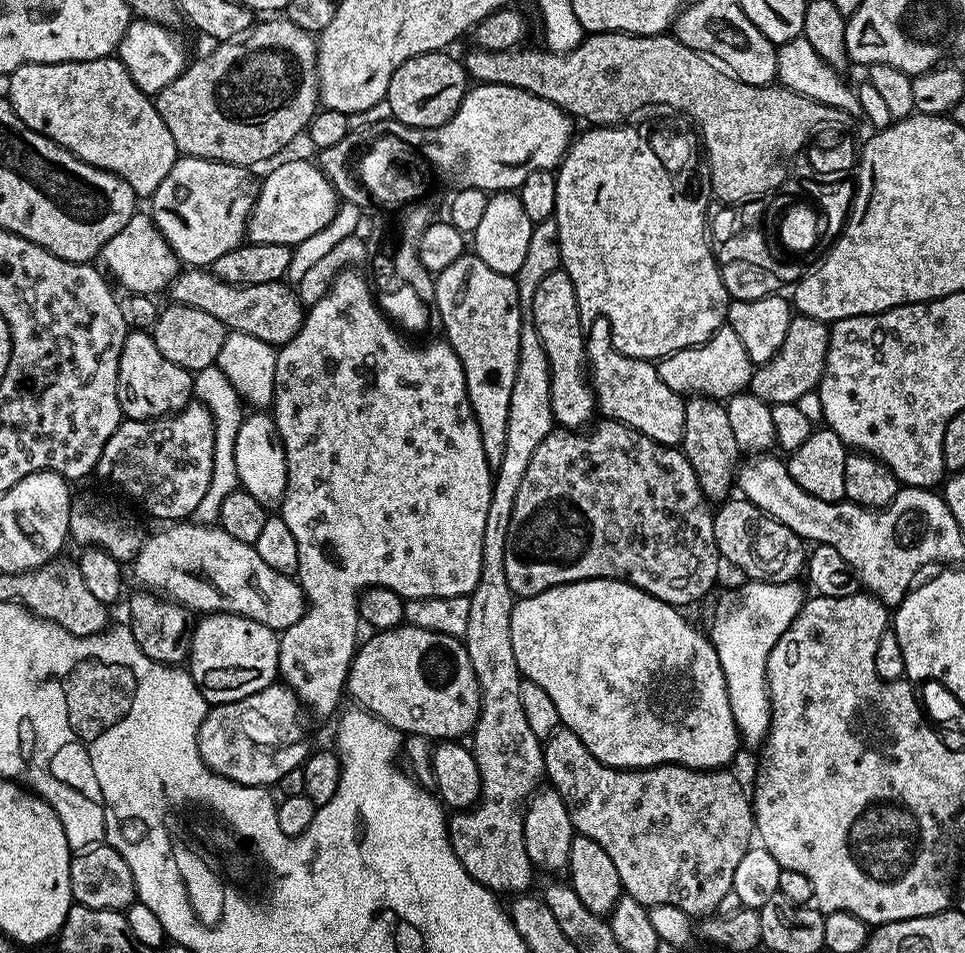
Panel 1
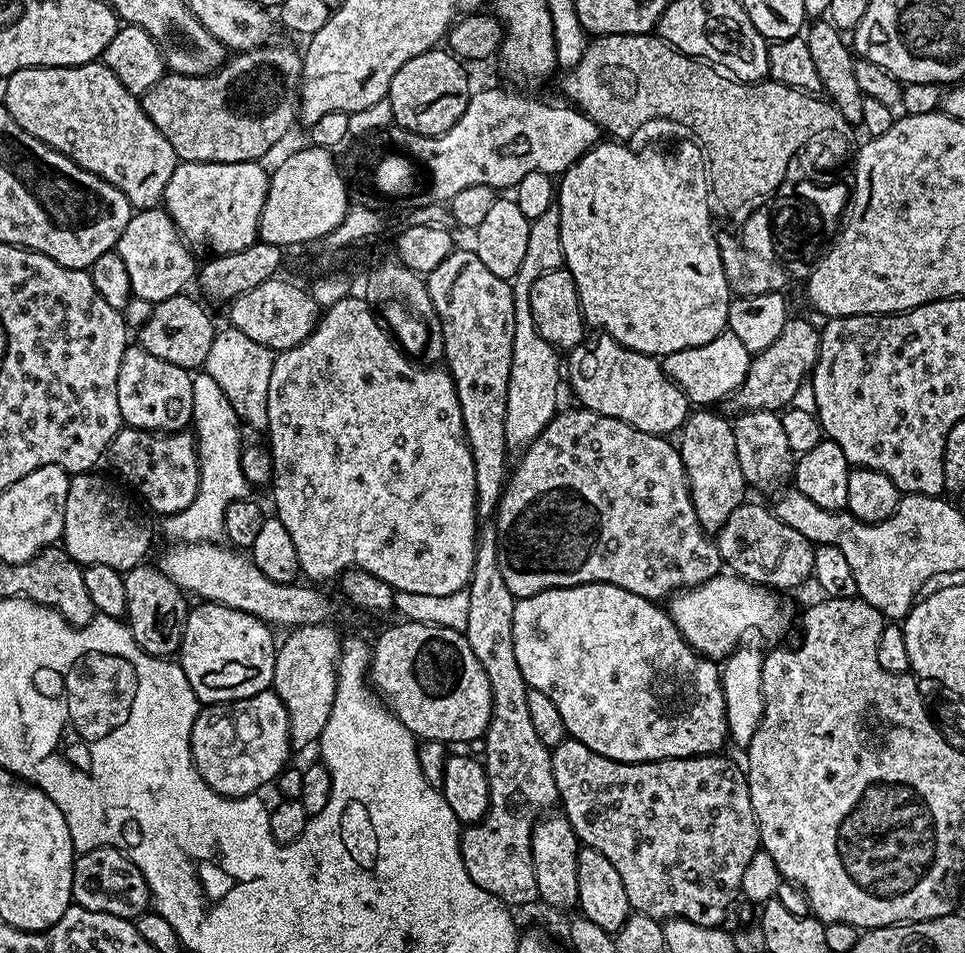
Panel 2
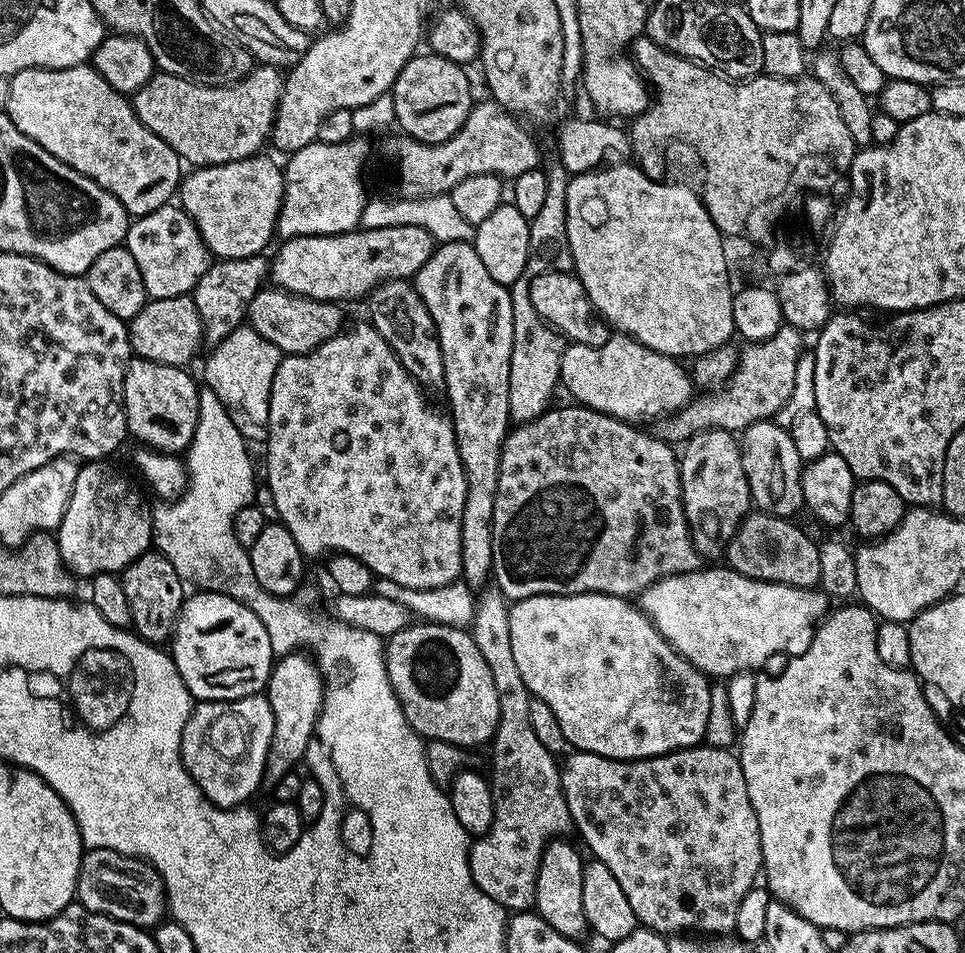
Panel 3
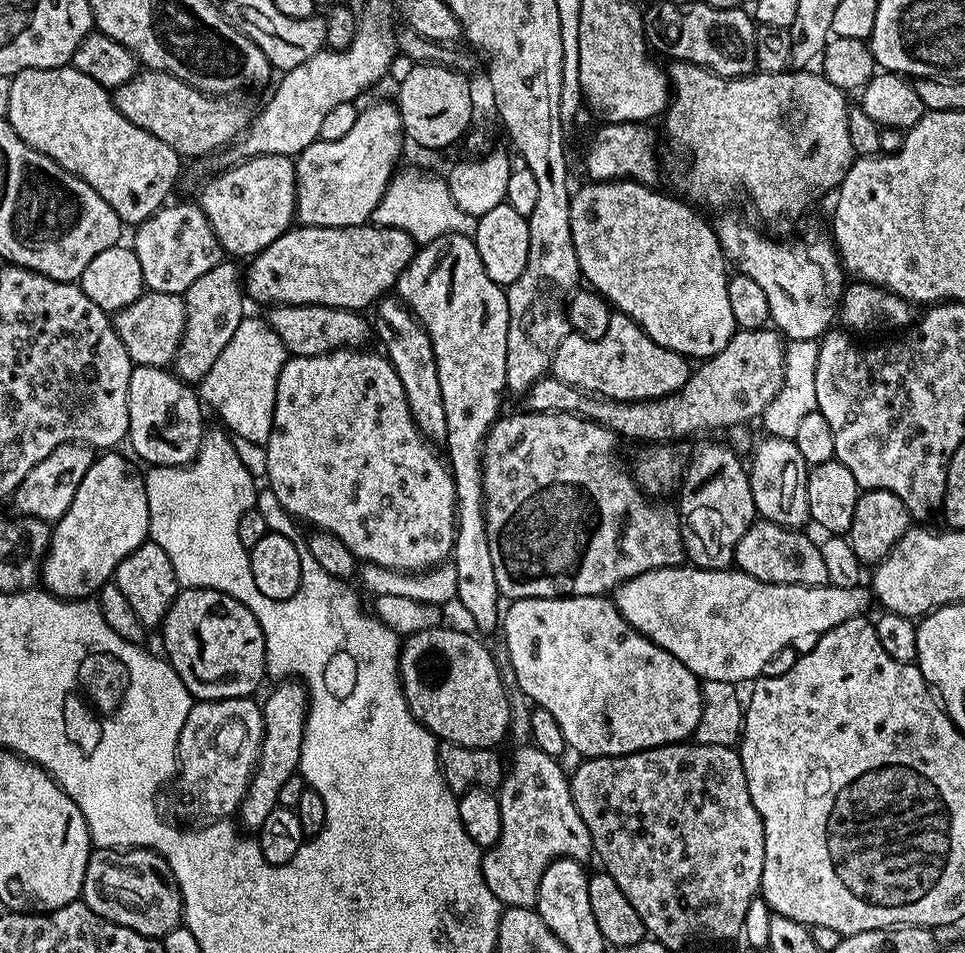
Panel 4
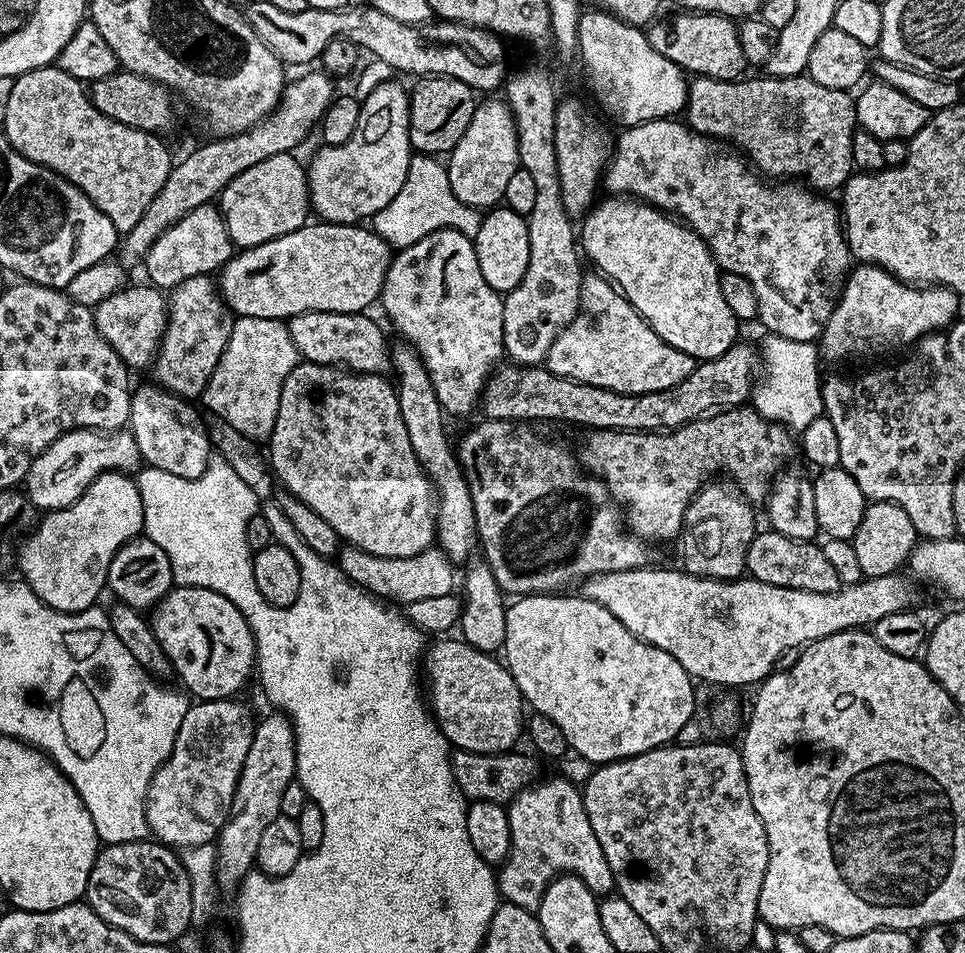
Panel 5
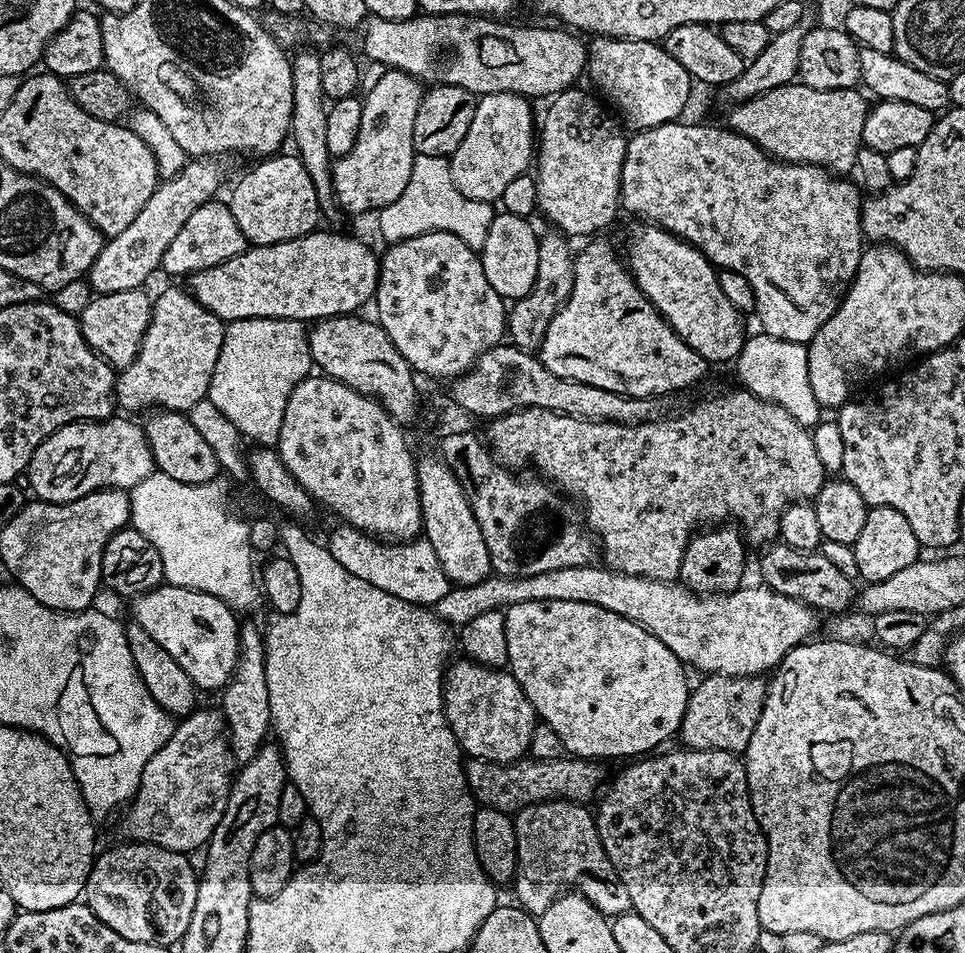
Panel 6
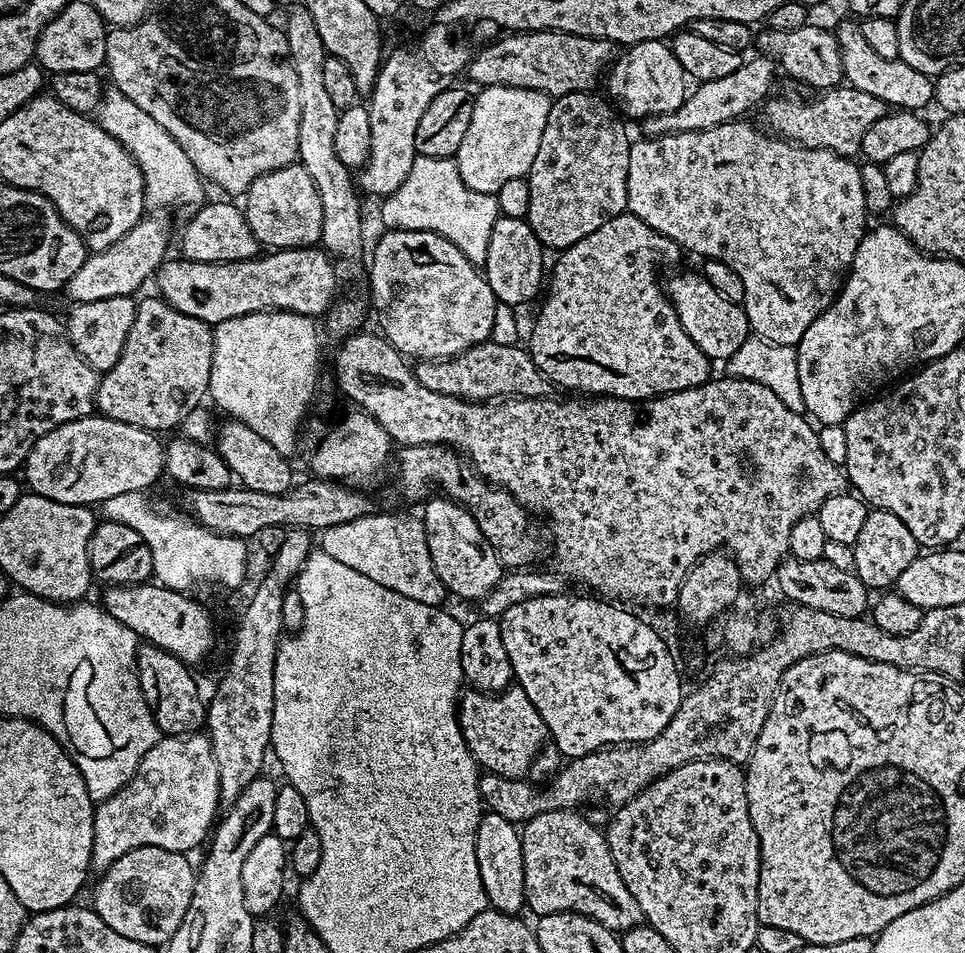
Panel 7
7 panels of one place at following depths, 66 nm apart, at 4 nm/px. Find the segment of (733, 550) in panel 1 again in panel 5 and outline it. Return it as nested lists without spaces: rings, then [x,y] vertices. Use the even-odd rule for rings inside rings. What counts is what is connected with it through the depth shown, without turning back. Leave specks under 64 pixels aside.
[[[771,530],[757,531],[746,554],[747,575],[758,582],[770,582],[770,586],[786,586],[790,590],[810,590],[813,594],[830,594],[842,587],[838,573],[826,558],[823,547],[811,540],[786,538]]]

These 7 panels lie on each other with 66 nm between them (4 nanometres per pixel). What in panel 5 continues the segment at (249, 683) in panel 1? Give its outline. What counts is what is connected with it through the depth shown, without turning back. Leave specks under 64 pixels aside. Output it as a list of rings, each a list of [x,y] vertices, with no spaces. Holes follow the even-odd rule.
[[[176,586],[151,609],[150,623],[154,638],[158,638],[172,663],[175,679],[180,679],[197,701],[235,697],[251,676],[253,679],[257,667],[256,635],[230,598],[212,589]]]

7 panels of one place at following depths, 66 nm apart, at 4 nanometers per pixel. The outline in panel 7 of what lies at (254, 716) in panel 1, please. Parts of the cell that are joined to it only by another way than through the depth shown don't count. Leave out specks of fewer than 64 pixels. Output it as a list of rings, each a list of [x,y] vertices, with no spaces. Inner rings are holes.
[[[193,734],[190,736],[166,736],[161,735],[160,741],[155,744],[148,753],[142,758],[140,768],[137,770],[132,780],[122,789],[114,793],[110,798],[99,801],[95,805],[92,821],[94,822],[94,842],[92,843],[92,868],[97,873],[103,872],[109,868],[114,862],[118,862],[118,858],[122,858],[122,854],[126,854],[130,850],[138,850],[142,846],[162,846],[162,850],[174,850],[175,852],[191,853],[191,848],[196,848],[205,843],[209,839],[210,833],[213,831],[214,825],[218,820],[218,813],[221,811],[220,803],[220,787],[218,786],[218,762],[214,762],[214,754],[212,753],[212,744],[208,741],[207,735]]]

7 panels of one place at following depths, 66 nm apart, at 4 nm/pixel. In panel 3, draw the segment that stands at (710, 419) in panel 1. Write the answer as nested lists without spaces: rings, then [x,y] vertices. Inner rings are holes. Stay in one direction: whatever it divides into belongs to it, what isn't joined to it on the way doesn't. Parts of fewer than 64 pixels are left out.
[[[721,428],[702,430],[684,443],[678,459],[684,513],[694,546],[701,557],[723,557],[728,551],[730,538],[734,538],[738,526],[753,507],[737,437]]]

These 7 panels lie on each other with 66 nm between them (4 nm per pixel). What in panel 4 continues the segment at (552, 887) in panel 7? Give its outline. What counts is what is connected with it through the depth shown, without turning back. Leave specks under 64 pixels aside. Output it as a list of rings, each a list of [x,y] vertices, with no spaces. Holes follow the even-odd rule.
[[[525,742],[521,748],[512,752],[512,764],[510,760],[498,789],[502,834],[498,834],[498,842],[483,853],[480,861],[482,878],[486,886],[490,886],[490,894],[494,894],[501,905],[509,908],[535,908],[536,891],[542,882],[542,874],[546,874],[546,866],[553,864],[557,858],[584,862],[587,856],[593,855],[590,830],[586,830],[586,822],[582,822],[582,814],[578,814],[578,806],[574,806],[570,776],[567,771],[560,769],[560,763],[557,757],[538,750],[531,742]]]

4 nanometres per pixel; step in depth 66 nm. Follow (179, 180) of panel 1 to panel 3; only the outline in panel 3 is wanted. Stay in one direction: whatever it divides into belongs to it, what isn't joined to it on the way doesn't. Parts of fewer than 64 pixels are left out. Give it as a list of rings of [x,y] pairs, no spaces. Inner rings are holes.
[[[265,154],[229,164],[197,167],[185,175],[178,189],[178,204],[198,226],[208,251],[221,260],[261,255],[277,235],[276,216],[284,198],[284,169]]]

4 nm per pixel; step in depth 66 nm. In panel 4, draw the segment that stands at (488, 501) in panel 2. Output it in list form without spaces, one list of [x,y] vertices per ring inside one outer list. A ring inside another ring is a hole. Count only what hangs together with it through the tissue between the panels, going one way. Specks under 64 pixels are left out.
[[[457,232],[439,236],[429,244],[417,247],[415,258],[397,278],[394,292],[416,315],[424,332],[430,336],[430,342],[434,346],[434,362],[438,362],[438,382],[442,386],[442,406],[446,406],[448,427],[443,443],[448,447],[446,460],[452,469],[456,486],[456,537],[450,557],[454,574],[458,574],[456,600],[468,611],[473,624],[471,627],[477,633],[492,632],[495,628],[497,631],[502,620],[502,597],[494,578],[490,538],[486,534],[482,466],[484,439],[488,437],[492,423],[501,415],[500,391],[503,393],[506,388],[506,330],[510,326],[508,294],[501,285],[493,282],[490,274],[486,274],[486,266],[482,266],[475,239]]]

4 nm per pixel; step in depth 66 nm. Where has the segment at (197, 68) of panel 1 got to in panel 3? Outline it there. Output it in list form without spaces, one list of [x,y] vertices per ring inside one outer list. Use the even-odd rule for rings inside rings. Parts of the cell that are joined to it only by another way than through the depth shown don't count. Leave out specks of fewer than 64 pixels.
[[[260,64],[253,67],[252,71],[246,73],[241,80],[235,84],[196,84],[192,80],[187,80],[181,76],[175,76],[169,72],[157,71],[141,88],[131,97],[132,109],[138,114],[138,118],[142,122],[142,126],[146,126],[146,130],[150,130],[154,134],[158,134],[158,138],[162,138],[162,142],[166,142],[166,146],[170,146],[180,156],[181,161],[192,163],[192,166],[207,166],[209,164],[229,164],[235,160],[244,160],[248,156],[257,155],[261,151],[260,148],[265,143],[269,143],[272,135],[272,124],[276,120],[276,111],[280,105],[280,95],[284,89],[285,77],[282,75],[281,69],[274,64]]]

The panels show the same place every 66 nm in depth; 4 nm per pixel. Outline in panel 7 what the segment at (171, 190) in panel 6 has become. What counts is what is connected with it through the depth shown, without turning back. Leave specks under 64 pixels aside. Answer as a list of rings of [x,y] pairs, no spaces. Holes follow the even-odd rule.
[[[148,214],[132,227],[114,246],[88,255],[66,285],[69,301],[77,304],[98,302],[102,298],[135,297],[144,283],[155,277],[168,252],[168,220],[164,214]]]

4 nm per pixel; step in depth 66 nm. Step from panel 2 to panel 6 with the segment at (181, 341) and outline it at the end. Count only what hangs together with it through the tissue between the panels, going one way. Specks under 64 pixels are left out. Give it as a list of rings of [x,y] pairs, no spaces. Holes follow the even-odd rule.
[[[139,288],[122,290],[121,292],[102,292],[93,295],[89,304],[85,309],[81,310],[78,315],[82,338],[86,338],[89,346],[92,347],[113,370],[122,370],[126,366],[130,366],[130,362],[134,362],[134,358],[138,354],[140,343],[146,334],[148,323],[152,317],[153,297],[151,295],[147,296],[146,293],[147,291]]]

